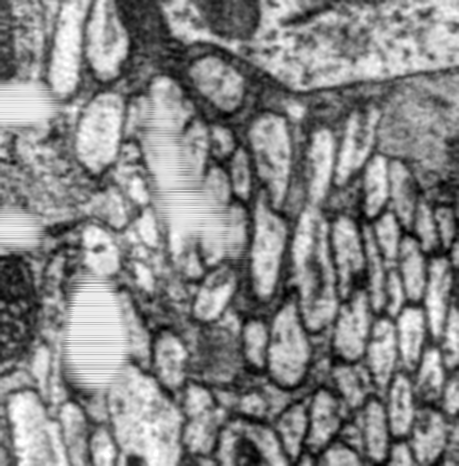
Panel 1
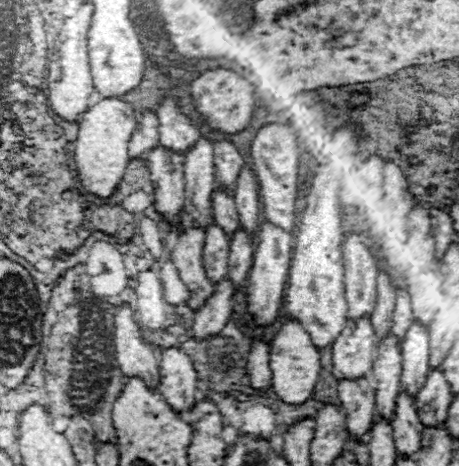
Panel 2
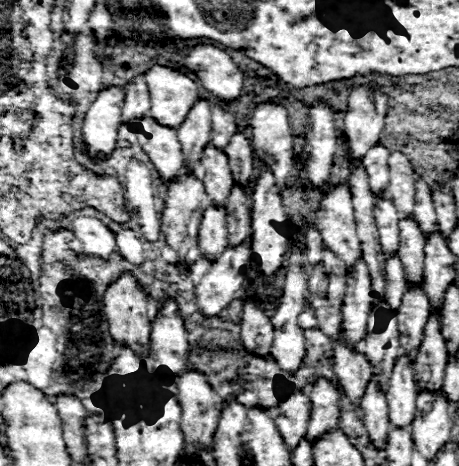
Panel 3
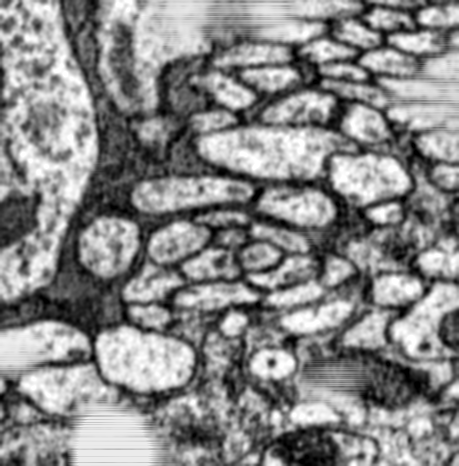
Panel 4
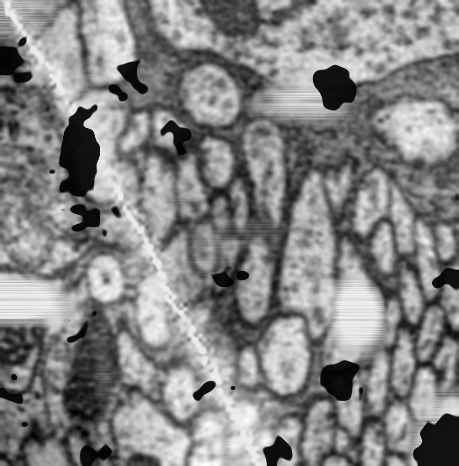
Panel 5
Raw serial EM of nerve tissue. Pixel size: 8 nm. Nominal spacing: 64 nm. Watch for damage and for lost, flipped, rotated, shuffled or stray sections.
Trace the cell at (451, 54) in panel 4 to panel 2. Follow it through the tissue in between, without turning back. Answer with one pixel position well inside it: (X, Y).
(407, 425)

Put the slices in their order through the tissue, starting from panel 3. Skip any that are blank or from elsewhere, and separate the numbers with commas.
3, 1, 2, 5, 4

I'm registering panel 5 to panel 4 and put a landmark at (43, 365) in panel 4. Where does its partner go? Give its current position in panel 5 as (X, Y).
(88, 43)

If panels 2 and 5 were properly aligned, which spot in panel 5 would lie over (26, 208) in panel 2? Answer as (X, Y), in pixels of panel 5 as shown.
(25, 208)

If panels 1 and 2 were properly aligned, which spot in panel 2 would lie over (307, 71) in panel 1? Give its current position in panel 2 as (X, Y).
(301, 65)

